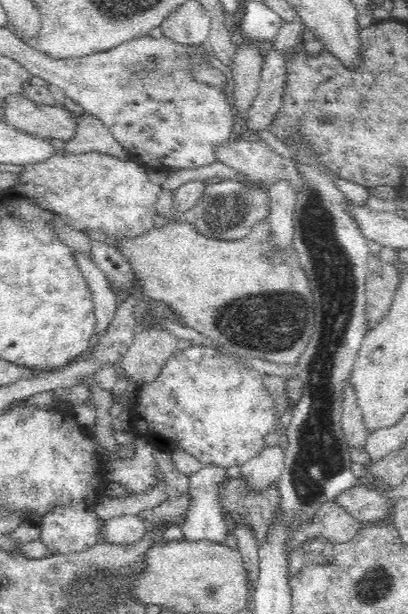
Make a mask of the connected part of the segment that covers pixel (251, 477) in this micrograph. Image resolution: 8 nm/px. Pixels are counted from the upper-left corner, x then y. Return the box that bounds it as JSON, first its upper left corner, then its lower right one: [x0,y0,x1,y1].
[240,447,286,491]

